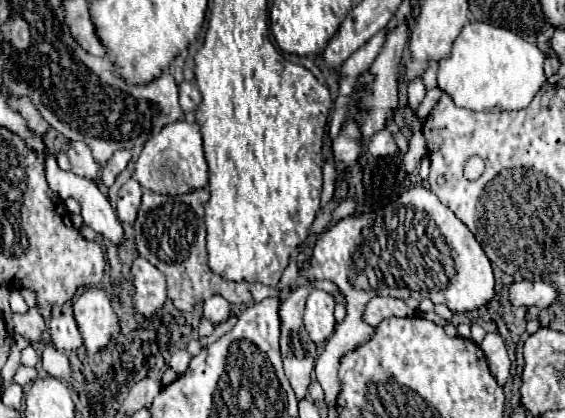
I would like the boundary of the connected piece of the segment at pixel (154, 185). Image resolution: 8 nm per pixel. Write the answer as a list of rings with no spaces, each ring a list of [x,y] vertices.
[[[176,121],[166,125],[158,135],[144,143],[144,149],[136,161],[134,177],[142,189],[162,193],[162,195],[184,195],[208,185],[208,165],[202,151],[202,135],[198,123]]]

